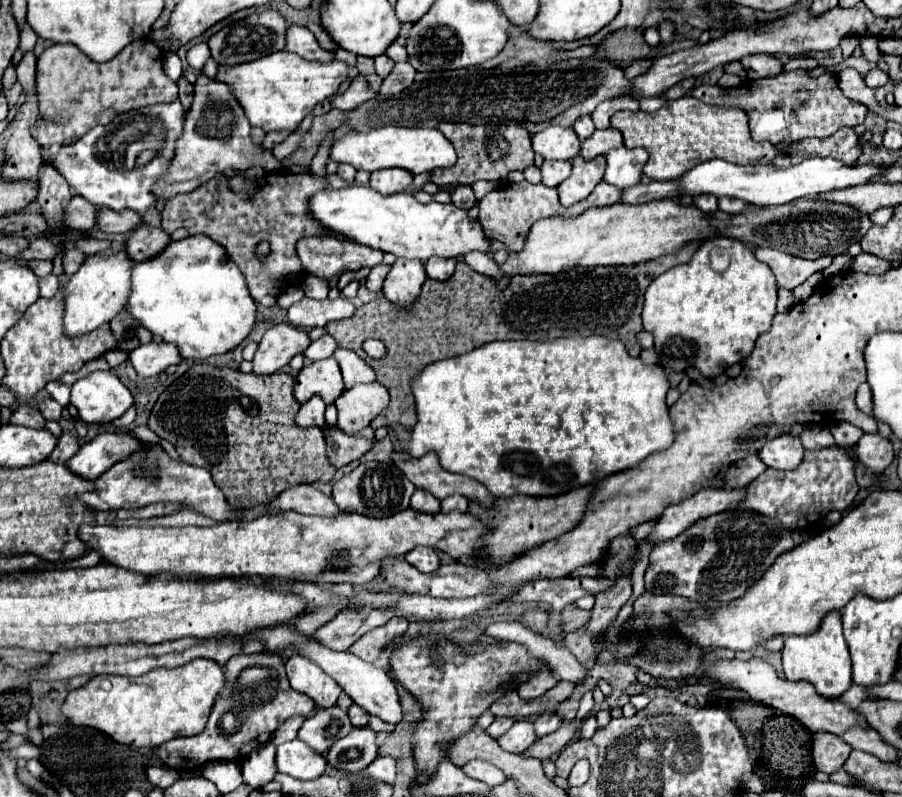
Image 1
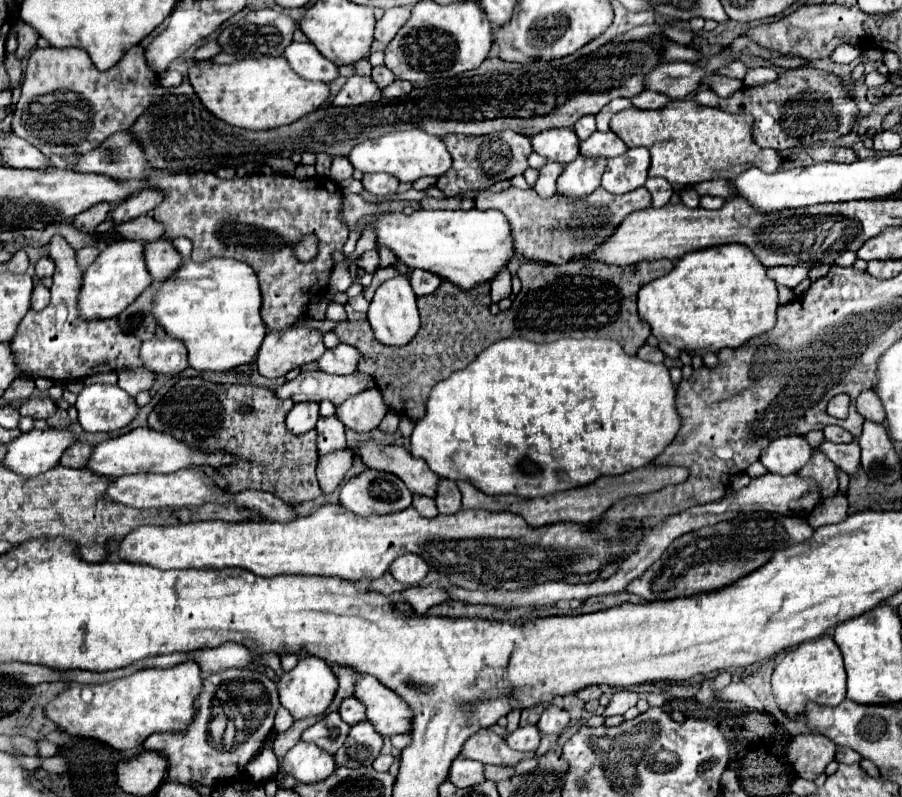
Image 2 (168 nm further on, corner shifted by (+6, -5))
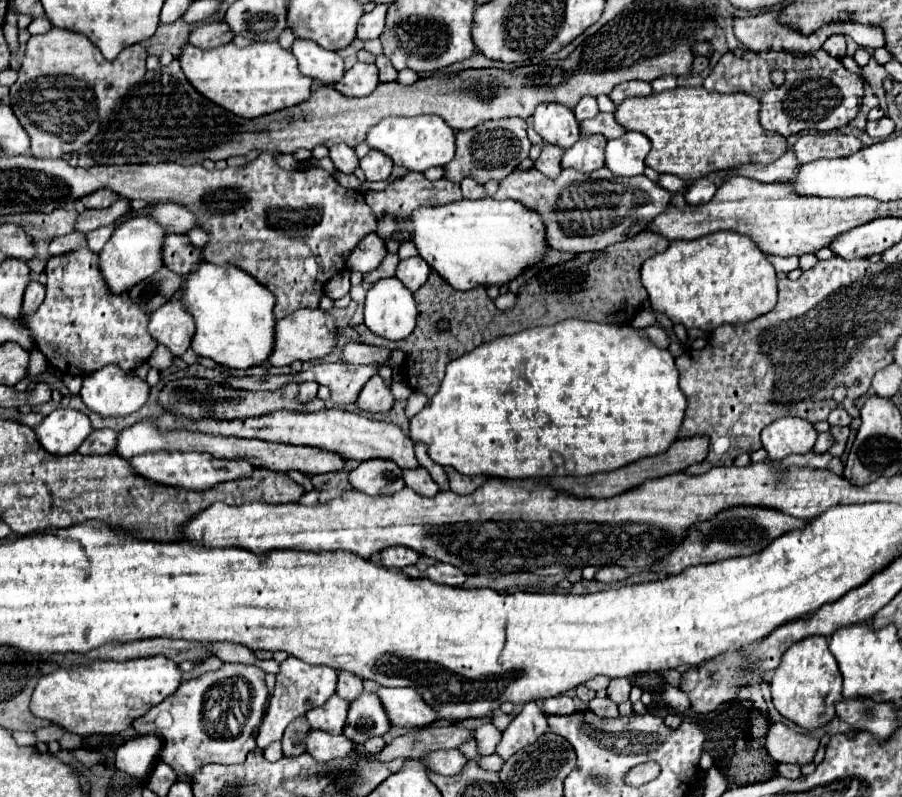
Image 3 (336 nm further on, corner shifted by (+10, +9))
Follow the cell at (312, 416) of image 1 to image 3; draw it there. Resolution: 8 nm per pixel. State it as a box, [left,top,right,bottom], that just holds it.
[300,382,318,402]

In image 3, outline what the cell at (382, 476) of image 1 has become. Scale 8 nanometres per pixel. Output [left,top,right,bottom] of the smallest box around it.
[350,460,404,494]

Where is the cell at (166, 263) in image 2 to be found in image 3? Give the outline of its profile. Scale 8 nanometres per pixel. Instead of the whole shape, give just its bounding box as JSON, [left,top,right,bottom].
[164,234,202,276]

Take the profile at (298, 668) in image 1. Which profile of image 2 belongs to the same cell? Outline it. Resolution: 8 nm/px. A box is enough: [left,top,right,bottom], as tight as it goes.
[278,658,338,720]

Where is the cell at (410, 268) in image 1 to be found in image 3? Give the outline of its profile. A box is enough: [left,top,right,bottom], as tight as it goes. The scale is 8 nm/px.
[364,278,416,340]

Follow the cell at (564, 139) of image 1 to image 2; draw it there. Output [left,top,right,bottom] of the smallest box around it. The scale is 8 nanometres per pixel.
[530,128,580,164]

